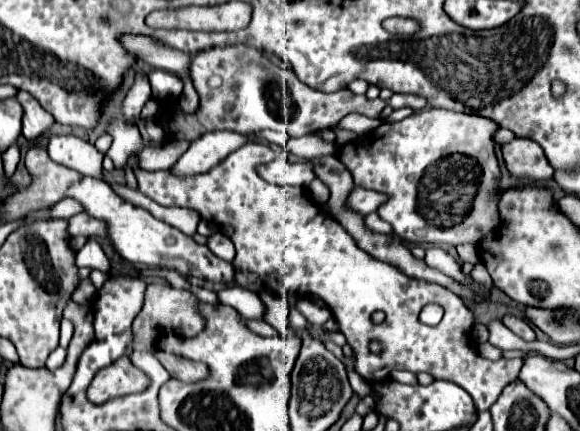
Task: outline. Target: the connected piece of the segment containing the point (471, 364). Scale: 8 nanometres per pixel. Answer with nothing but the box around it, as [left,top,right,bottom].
[135,143,523,411]

